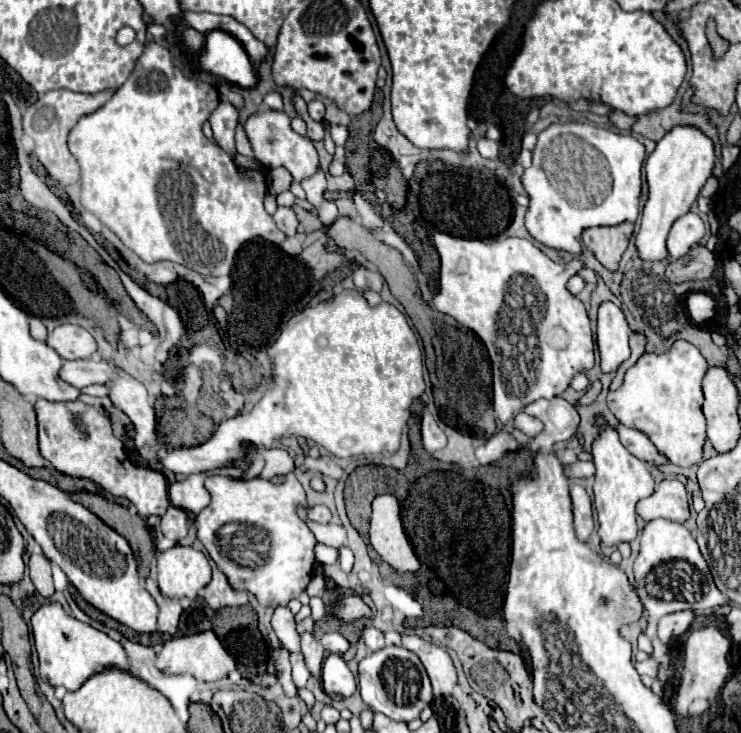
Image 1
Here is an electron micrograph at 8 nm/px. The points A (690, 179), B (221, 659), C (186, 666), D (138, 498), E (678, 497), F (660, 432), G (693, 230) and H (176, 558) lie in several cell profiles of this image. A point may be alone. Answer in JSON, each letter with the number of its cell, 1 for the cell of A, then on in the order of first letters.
{"A":1,"B":2,"C":2,"D":3,"E":4,"F":5,"G":6,"H":7}

